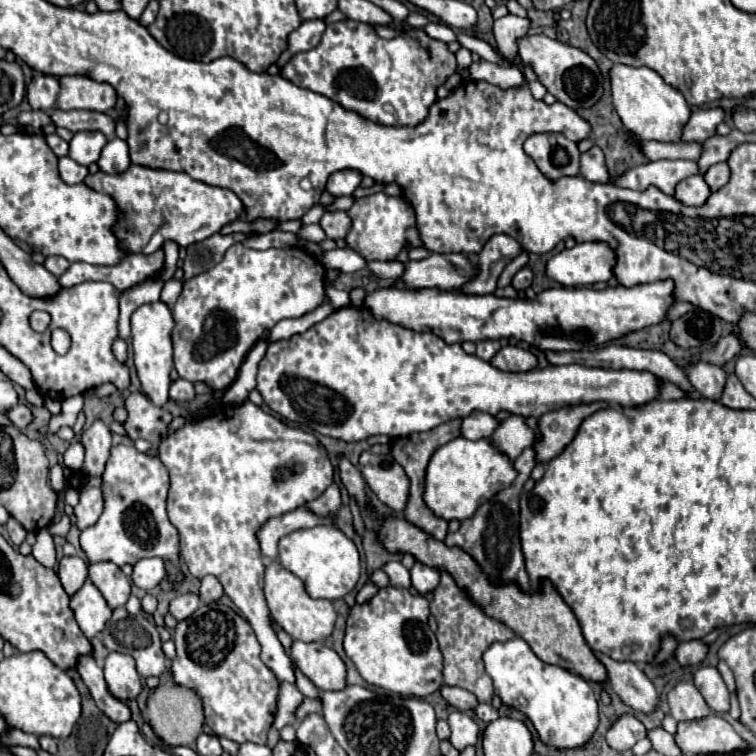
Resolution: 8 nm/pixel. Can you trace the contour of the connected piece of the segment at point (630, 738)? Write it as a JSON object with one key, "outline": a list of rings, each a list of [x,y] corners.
{"outline":[[[630,713],[618,717],[618,721],[606,733],[606,741],[614,751],[632,749],[640,737],[646,737],[646,727]]]}

